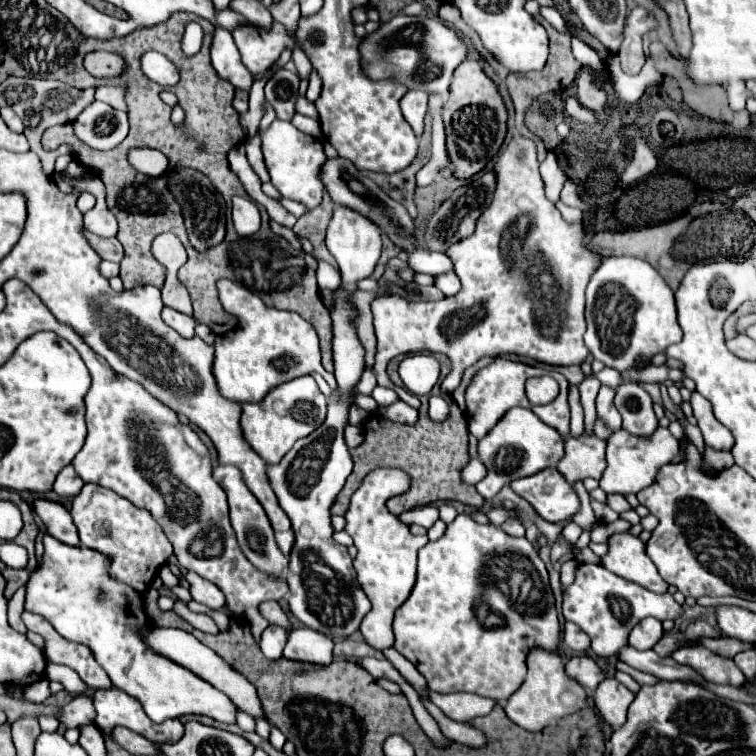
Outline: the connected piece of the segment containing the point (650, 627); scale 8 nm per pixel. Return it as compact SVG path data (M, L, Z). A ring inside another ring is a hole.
M644 618L640 620L640 624L636 624L630 632L630 646L640 648L640 650L650 650L664 634L662 622L658 618Z

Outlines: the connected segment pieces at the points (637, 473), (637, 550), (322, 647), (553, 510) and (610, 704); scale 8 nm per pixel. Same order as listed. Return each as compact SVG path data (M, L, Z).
M658 428L654 436L646 440L630 436L626 430L616 430L606 448L608 468L604 470L600 478L600 488L606 494L612 494L612 492L618 492L618 494L634 492L636 494L642 488L646 488L646 484L654 482L654 476L662 464L674 462L678 454L680 454L680 442L670 434L668 428Z
M618 532L608 538L608 553L601 564L616 576L636 582L656 594L664 594L668 584L658 576L654 562L646 554L646 544L630 532Z
M302 626L288 634L284 658L314 662L314 664L330 664L332 662L332 646L334 644L328 636Z
M546 468L522 480L518 478L510 482L510 488L528 500L534 510L548 522L562 522L572 518L580 508L576 492L570 484L566 484L566 480L562 480L562 474L556 468Z
M606 678L594 692L594 704L604 722L620 728L626 722L626 710L634 700L634 692L620 684L616 678Z

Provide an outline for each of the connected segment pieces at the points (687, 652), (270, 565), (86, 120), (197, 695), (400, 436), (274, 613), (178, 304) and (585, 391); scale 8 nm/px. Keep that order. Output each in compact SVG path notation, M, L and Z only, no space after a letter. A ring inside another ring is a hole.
M688 646L672 656L678 664L688 664L694 670L698 670L702 676L706 676L708 682L712 684L730 684L730 686L740 686L746 678L740 672L740 668L724 656L718 656L710 652L704 646Z
M218 466L218 468L214 468L214 478L228 494L232 528L238 536L238 544L240 544L242 552L246 554L246 558L252 560L252 564L258 566L258 570L264 570L270 574L280 574L286 568L286 556L282 552L278 552L278 544L274 540L274 532L268 522L268 516L266 516L264 508L260 506L260 502L246 488L246 484L242 480L242 472L236 466Z
M94 100L74 122L74 132L96 150L112 150L128 134L128 116Z
M50 536L50 562L42 562L40 570L30 572L24 608L44 616L62 638L86 644L112 684L140 700L154 724L182 714L204 714L226 724L236 722L236 708L224 692L146 646L140 636L148 626L142 594L114 580L108 568L106 554L86 546L68 546Z
M442 394L442 398L450 404L450 416L440 424L436 424L428 418L426 400L420 406L418 422L412 424L412 426L396 424L396 422L382 420L382 418L376 418L376 416L372 416L366 422L366 440L364 440L362 446L350 450L350 454L354 458L354 470L348 476L346 486L338 494L338 500L334 502L332 514L342 516L348 510L350 498L358 490L358 486L362 484L364 476L378 466L380 468L402 468L410 476L410 490L404 492L402 496L394 496L394 498L388 500L388 510L396 516L400 516L406 510L432 504L436 500L456 500L456 502L468 504L476 510L484 506L484 500L478 494L478 490L460 480L462 468L470 462L466 416L462 414L462 410L458 408L458 404L452 400L450 394ZM378 438L380 438L380 450L378 450ZM462 442L464 442L464 450L462 450ZM378 454L380 454L380 462L378 462Z
M272 600L262 602L262 604L260 604L260 614L262 614L268 622L278 624L278 626L284 626L284 628L290 630L290 622L288 622L288 618L286 618L286 612L280 608L278 602L272 602Z
M168 276L166 282L162 286L162 302L170 308L176 308L182 314L192 314L192 304L190 304L190 294L186 292L186 288L182 288L182 284L170 284Z
M594 376L587 377L580 384L580 396L582 396L582 406L584 406L584 414L586 414L586 430L588 432L592 432L592 424L594 424L594 418L596 418L594 400L596 400L596 394L598 394L600 386L602 386L600 380L596 380Z

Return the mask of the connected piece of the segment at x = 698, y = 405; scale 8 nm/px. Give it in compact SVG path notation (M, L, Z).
M698 392L692 394L690 404L694 408L694 416L698 420L698 428L702 430L704 442L706 446L714 448L714 450L730 450L734 446L734 436L730 434L730 430L722 424L718 424L710 402L706 398L702 398Z

